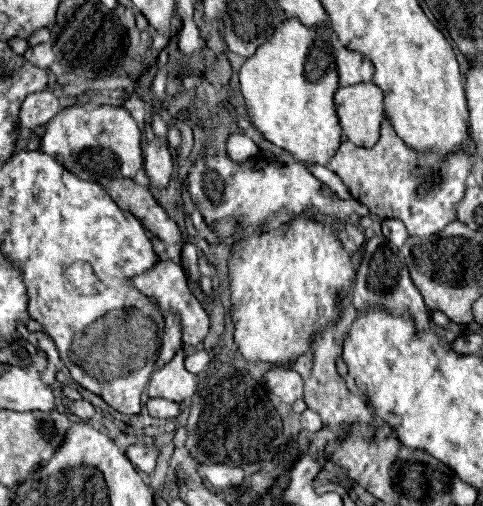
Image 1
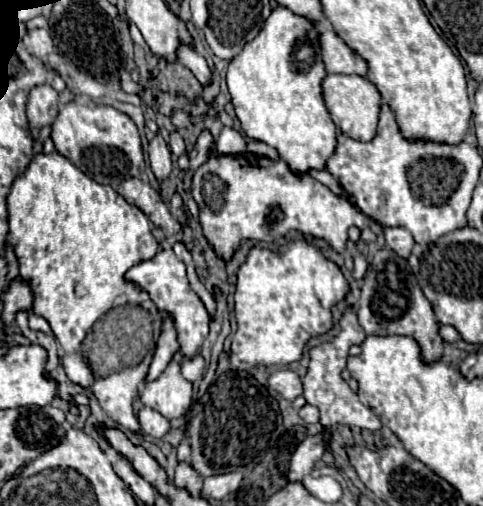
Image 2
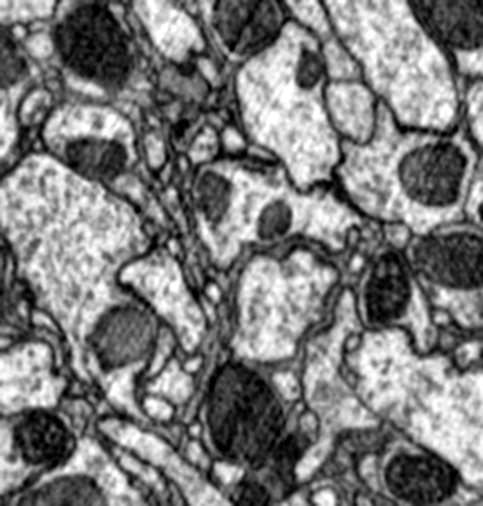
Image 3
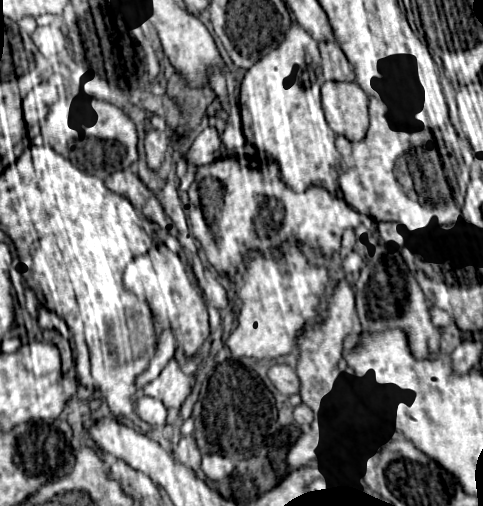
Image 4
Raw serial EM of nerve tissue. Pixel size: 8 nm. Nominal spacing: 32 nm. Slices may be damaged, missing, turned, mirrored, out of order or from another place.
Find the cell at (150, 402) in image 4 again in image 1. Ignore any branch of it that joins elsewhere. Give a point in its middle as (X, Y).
(167, 408)

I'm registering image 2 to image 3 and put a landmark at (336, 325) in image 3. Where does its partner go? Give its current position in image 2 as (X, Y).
(339, 333)

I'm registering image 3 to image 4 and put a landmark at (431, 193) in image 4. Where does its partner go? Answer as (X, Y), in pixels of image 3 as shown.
(435, 193)

